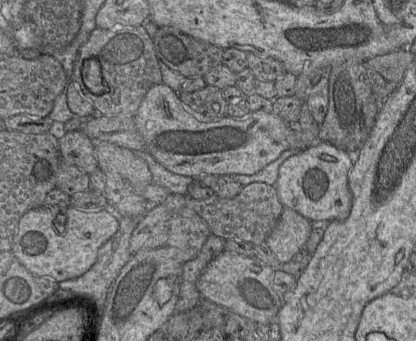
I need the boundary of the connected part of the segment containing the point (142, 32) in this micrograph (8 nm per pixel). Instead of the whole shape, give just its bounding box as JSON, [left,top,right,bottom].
[70,25,163,117]

